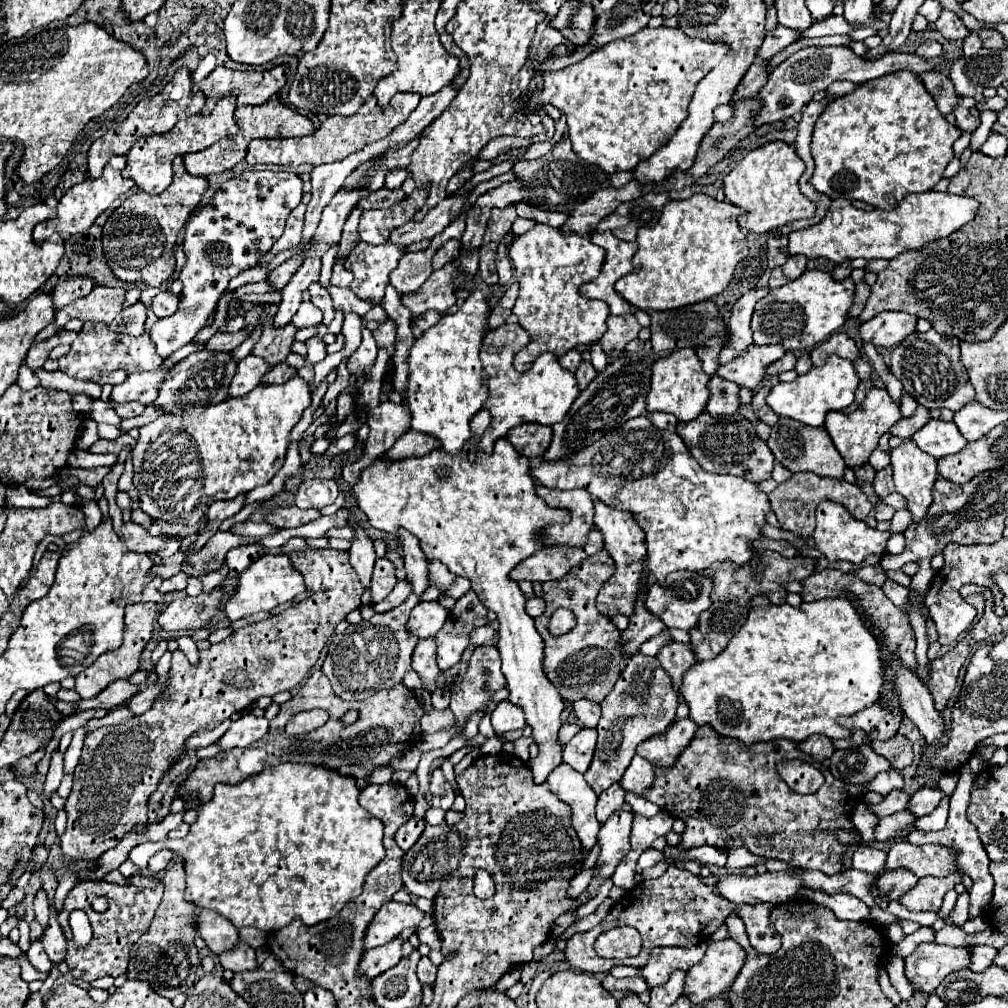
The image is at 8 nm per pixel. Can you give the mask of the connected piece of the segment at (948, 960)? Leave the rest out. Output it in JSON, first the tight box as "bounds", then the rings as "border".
{"bounds":[905,942,969,994],"border":[[[925,942],[905,958],[905,978],[915,990],[931,994],[947,974],[967,966],[969,948],[951,948]]]}

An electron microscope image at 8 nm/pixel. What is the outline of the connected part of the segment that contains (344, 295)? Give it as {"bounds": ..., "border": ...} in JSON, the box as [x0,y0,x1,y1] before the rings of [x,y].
{"bounds":[327,286,373,316],"border":[[[327,286],[327,292],[331,294],[333,298],[333,306],[335,310],[341,310],[343,314],[349,314],[349,312],[355,312],[359,316],[367,314],[373,304],[365,302],[365,300],[357,300],[349,288],[337,288],[337,286]]]}

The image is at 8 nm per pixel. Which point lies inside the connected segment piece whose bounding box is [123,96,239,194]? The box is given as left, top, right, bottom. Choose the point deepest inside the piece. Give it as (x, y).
(149, 162)

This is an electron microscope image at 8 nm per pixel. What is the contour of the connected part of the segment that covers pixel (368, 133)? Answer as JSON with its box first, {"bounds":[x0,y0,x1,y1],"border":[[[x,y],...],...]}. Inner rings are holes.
{"bounds":[247,92,421,168],"border":[[[403,92],[403,94],[395,94],[391,98],[391,102],[387,106],[379,106],[375,96],[369,96],[367,102],[359,108],[357,114],[353,116],[329,116],[311,136],[303,136],[303,138],[259,138],[253,140],[249,144],[247,150],[247,164],[279,164],[285,168],[293,168],[299,164],[329,164],[329,162],[339,162],[343,158],[347,158],[349,154],[363,150],[367,144],[377,142],[379,138],[385,138],[391,134],[391,130],[395,130],[395,126],[399,126],[401,122],[405,122],[409,118],[409,114],[417,108],[421,96],[413,94],[413,92]]]}

